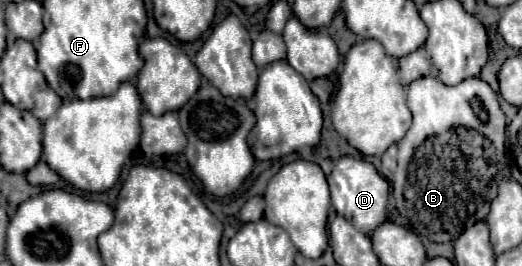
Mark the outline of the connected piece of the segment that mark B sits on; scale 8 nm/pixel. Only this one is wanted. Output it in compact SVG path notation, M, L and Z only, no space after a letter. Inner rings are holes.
M433 76L419 78L409 84L407 106L413 114L413 124L405 138L397 144L397 172L391 180L393 196L397 200L395 206L403 218L407 218L407 222L413 218L423 222L423 226L419 224L415 230L417 234L427 236L433 242L453 242L463 230L471 228L479 220L485 220L489 214L489 204L497 196L497 188L505 178L505 114L499 106L497 94L481 78L465 80L459 86L445 86ZM473 96L477 96L487 110L483 134L493 142L499 154L483 152L485 136L481 134L481 120L475 116L469 104ZM461 126L463 146L477 146L477 154L465 150L461 158ZM431 234L435 234L435 238Z

